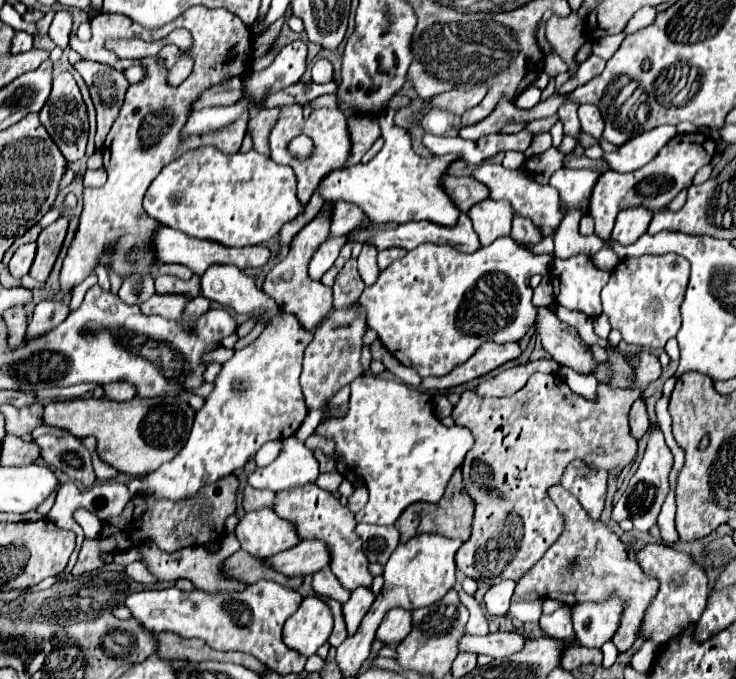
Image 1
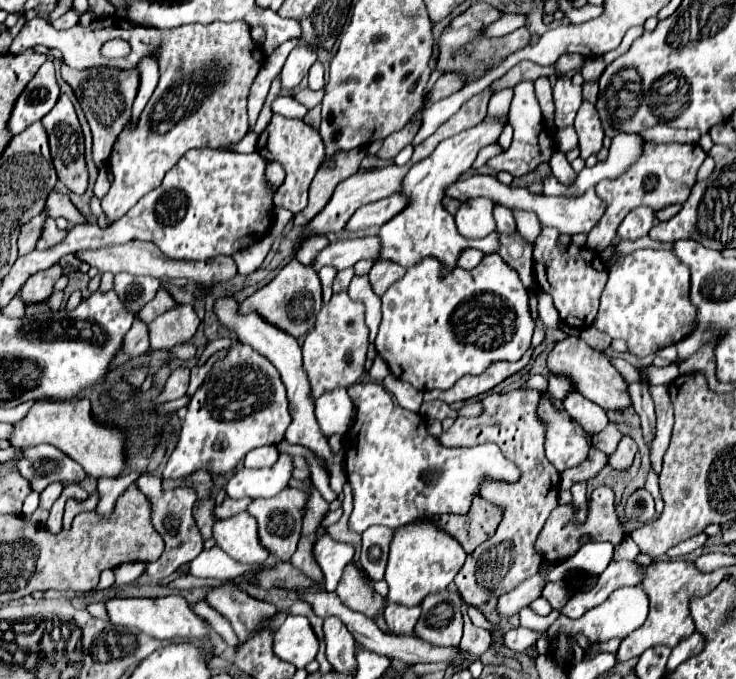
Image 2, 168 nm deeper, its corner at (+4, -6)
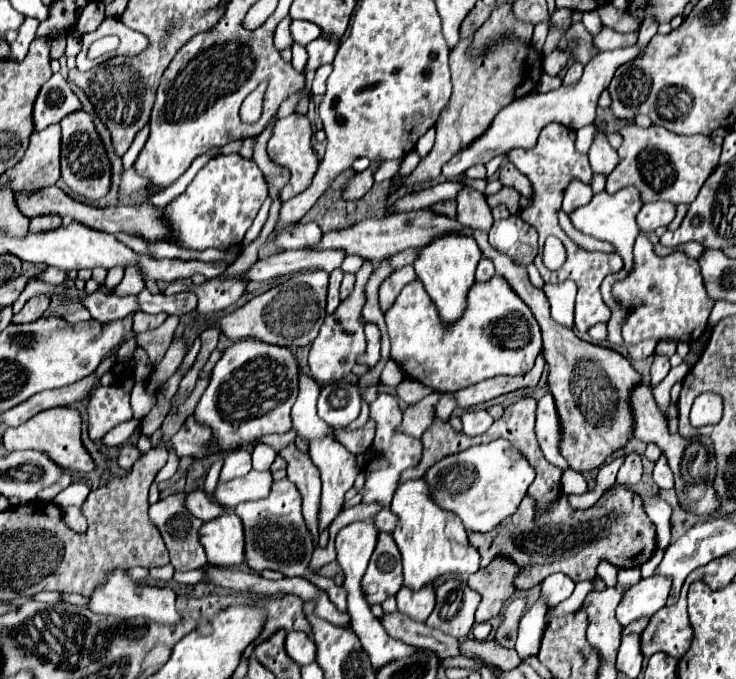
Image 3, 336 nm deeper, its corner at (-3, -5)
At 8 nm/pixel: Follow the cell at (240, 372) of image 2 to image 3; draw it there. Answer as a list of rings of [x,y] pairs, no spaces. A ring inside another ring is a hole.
[[[253,338],[235,342],[223,352],[221,360],[215,364],[209,386],[203,392],[193,416],[201,426],[213,428],[213,442],[219,446],[217,454],[229,454],[241,446],[255,446],[259,438],[267,434],[275,434],[275,432],[283,434],[291,430],[289,414],[297,398],[297,380],[299,380],[299,364],[289,348],[273,346]]]

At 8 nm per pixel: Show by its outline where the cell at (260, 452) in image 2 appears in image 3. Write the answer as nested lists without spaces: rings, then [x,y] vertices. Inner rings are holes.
[[[257,444],[253,450],[253,468],[255,470],[269,470],[275,460],[275,450],[267,444]]]

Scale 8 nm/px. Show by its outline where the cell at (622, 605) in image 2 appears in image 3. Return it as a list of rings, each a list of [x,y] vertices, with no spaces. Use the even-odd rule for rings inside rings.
[[[665,576],[643,578],[631,586],[617,606],[617,622],[625,628],[639,618],[651,618],[659,612],[669,596],[671,580]]]

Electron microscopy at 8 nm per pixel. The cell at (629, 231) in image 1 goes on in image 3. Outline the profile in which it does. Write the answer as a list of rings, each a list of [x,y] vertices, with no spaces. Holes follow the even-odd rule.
[[[651,202],[643,204],[643,208],[637,214],[637,226],[643,234],[653,232],[659,226],[671,224],[675,218],[675,206],[671,202]]]

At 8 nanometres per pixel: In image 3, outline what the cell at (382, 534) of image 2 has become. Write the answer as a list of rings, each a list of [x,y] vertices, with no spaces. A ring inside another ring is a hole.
[[[379,532],[375,552],[363,576],[363,592],[369,604],[383,602],[401,588],[401,558],[395,540],[387,532]]]

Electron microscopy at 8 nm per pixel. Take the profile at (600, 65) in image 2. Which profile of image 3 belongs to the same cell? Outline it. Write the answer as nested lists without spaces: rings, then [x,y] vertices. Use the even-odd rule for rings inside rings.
[[[593,124],[595,126],[595,138],[593,144],[589,148],[589,162],[593,172],[599,174],[611,174],[613,166],[617,166],[619,158],[617,158],[617,150],[609,144],[607,140],[607,124]]]

